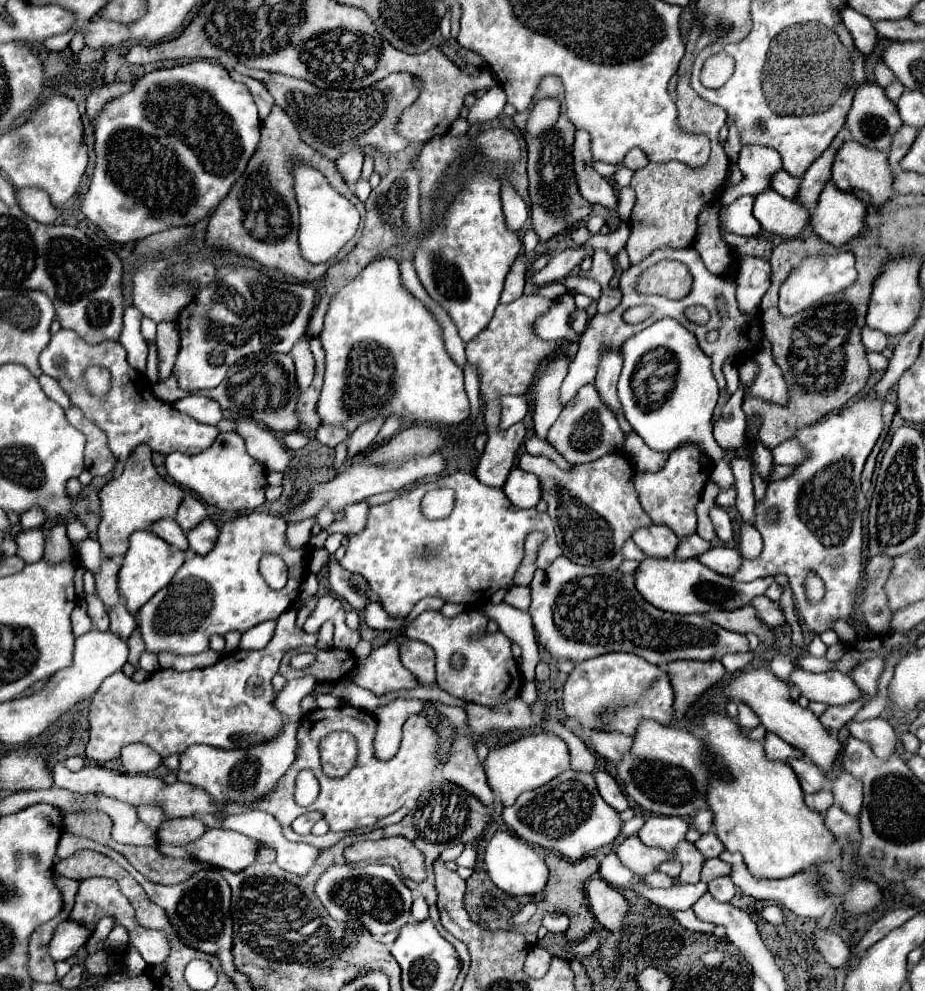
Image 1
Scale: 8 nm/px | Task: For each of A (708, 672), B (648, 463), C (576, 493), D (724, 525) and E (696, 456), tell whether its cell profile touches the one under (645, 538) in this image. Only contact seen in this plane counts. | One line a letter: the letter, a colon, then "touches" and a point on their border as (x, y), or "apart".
A: apart
B: apart
C: touches (641, 527)
D: apart
E: touches (668, 527)

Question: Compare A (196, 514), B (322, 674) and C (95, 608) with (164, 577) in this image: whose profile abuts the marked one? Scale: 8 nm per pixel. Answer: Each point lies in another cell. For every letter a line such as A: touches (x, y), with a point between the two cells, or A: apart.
A: apart
B: apart
C: apart

